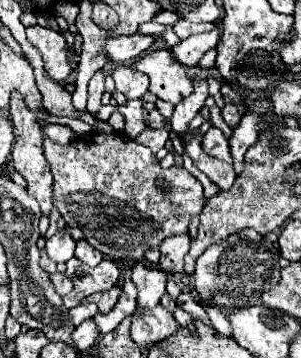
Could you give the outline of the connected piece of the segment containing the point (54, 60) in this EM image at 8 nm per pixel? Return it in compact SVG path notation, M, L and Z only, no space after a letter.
M33 25L27 29L27 39L41 51L49 79L63 81L71 73L71 65L65 51L65 37L59 31Z

